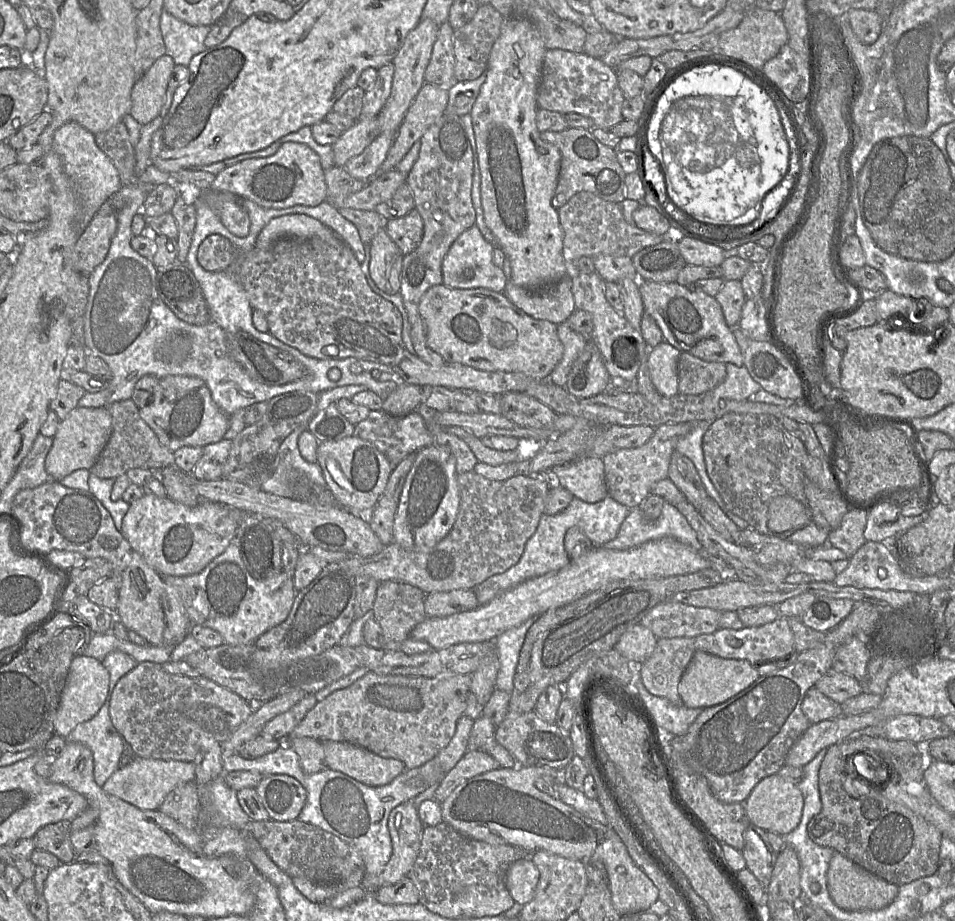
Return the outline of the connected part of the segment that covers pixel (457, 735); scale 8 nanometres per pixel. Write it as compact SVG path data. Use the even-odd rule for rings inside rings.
M462 715L456 725L449 744L432 760L422 766L406 769L390 783L383 786L368 786L339 771L326 768L317 773L303 771L300 758L288 744L255 759L245 759L238 753L223 758L224 773L250 770L263 776L281 774L298 780L307 791L305 805L297 820L309 823L327 831L356 849L364 862L365 876L379 876L392 855L392 842L388 831L388 817L398 805L413 801L418 809L426 800L434 800L439 782L454 768L468 750L468 739L474 720Z

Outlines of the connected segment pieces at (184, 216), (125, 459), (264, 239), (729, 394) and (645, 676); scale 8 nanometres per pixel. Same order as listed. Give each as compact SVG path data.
M178 197L171 213L174 216L178 227L177 261L186 264L196 225L196 207L195 204L187 204L181 197Z
M131 399L114 402L106 408L112 416L112 432L90 473L103 479L115 479L133 468L159 471L175 466L173 452L160 443L155 432L140 417L139 408Z
M288 214L271 219L263 227L257 236L255 248L268 249L281 238L318 238L328 244L341 244L341 239L320 221L304 214Z
M726 364L726 378L710 392L715 398L730 399L735 401L749 400L749 398L762 389L749 374L745 366Z
M661 638L651 656L641 663L640 675L646 690L680 705L678 684L694 653L693 638Z

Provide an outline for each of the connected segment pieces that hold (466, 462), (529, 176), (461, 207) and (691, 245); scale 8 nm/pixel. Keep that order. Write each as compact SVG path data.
M422 403L416 411L423 416L428 429L435 439L434 444L447 447L455 456L457 474L472 471L478 463L478 460L469 445L458 436L447 432L441 425L436 423L435 409Z
M522 17L504 18L501 25L500 35L494 42L489 55L486 69L486 80L480 87L478 97L470 112L476 139L478 163L481 174L480 196L485 224L494 235L496 246L499 246L502 249L510 262L510 281L521 288L530 290L541 289L567 277L562 253L563 230L559 222L558 210L552 206L552 198L555 193L560 171L561 153L555 145L547 143L541 139L540 132L536 126L536 114L539 109L536 101L536 95L541 79L542 66L546 51L547 49L539 30L530 20Z
M446 111L426 130L420 142L419 155L406 176L406 184L413 194L414 209L418 211L423 220L423 236L417 248L403 256L399 294L410 324L410 337L416 356L431 366L441 366L445 363L442 356L427 346L426 327L419 314L418 306L421 297L429 288L442 284L442 261L452 243L462 232L475 225L475 210L471 198L473 153L461 116L446 113Z
M682 237L677 245L686 264L715 267L725 260L724 249L691 237Z

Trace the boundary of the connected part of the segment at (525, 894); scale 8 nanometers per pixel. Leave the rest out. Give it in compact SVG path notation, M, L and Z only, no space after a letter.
M530 857L521 858L510 865L505 883L515 903L526 905L536 891L540 873Z

